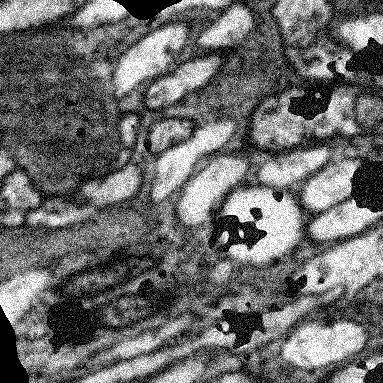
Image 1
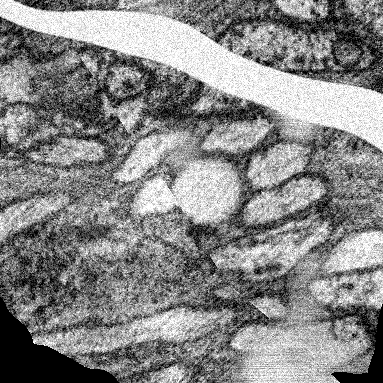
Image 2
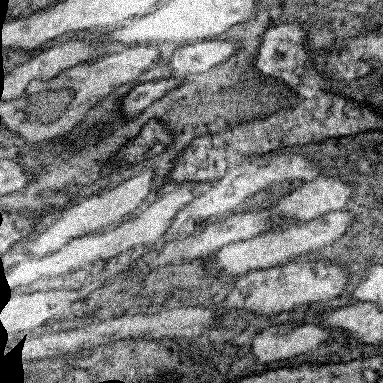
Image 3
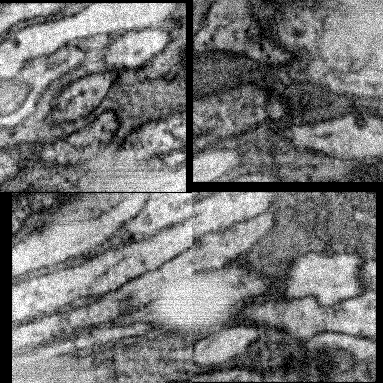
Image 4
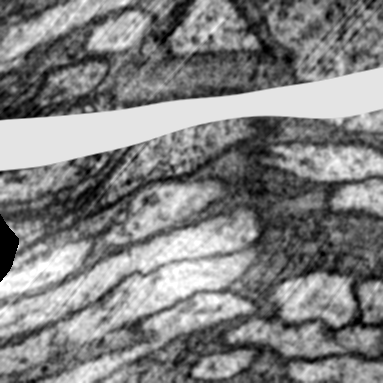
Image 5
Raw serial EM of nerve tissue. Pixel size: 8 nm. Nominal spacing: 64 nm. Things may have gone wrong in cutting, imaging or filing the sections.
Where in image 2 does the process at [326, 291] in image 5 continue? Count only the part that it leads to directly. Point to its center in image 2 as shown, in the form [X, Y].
[366, 249]

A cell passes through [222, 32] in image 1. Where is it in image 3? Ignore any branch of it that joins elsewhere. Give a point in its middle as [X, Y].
[195, 58]

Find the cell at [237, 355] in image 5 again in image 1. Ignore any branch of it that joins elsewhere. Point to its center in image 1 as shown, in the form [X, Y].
[314, 345]

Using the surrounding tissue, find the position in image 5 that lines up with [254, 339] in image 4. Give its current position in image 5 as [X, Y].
[265, 359]

